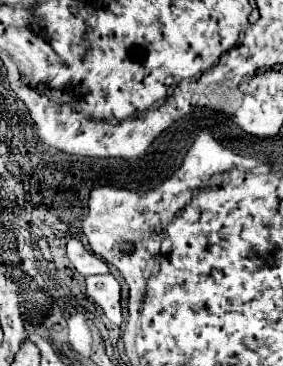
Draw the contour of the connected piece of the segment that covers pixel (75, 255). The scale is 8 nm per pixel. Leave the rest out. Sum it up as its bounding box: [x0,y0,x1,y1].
[67,239,109,277]

